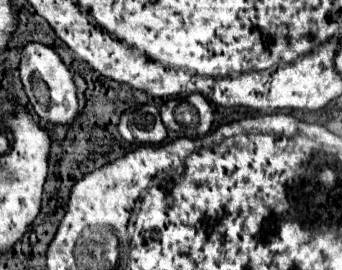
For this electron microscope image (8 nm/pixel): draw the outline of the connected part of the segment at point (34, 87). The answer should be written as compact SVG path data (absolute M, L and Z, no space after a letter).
M28 44L22 50L22 62L20 62L20 78L26 90L26 96L34 108L34 112L44 118L48 124L62 124L72 126L80 108L78 108L78 96L76 96L76 84L72 80L70 70L64 66L60 56L44 46L44 44Z

